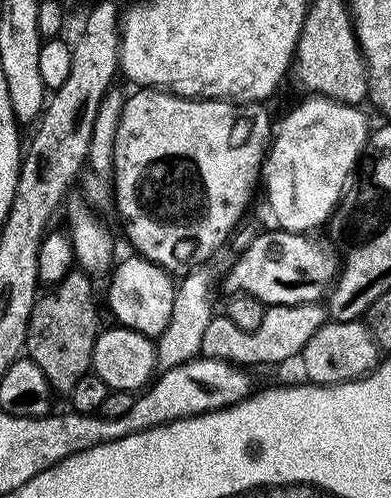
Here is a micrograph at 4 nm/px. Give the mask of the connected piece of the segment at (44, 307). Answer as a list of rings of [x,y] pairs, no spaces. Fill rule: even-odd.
[[[83,269],[69,270],[62,281],[37,299],[27,324],[25,353],[38,364],[57,395],[71,395],[78,380],[91,371],[94,344],[102,323],[90,278]]]

